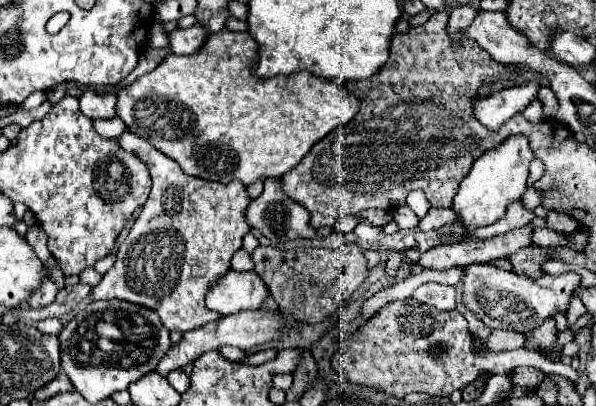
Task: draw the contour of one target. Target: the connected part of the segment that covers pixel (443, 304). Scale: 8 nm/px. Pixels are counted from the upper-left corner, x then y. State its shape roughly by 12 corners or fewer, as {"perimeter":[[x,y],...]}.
{"perimeter":[[423,283],[413,297],[439,311],[455,309],[455,287]]}

